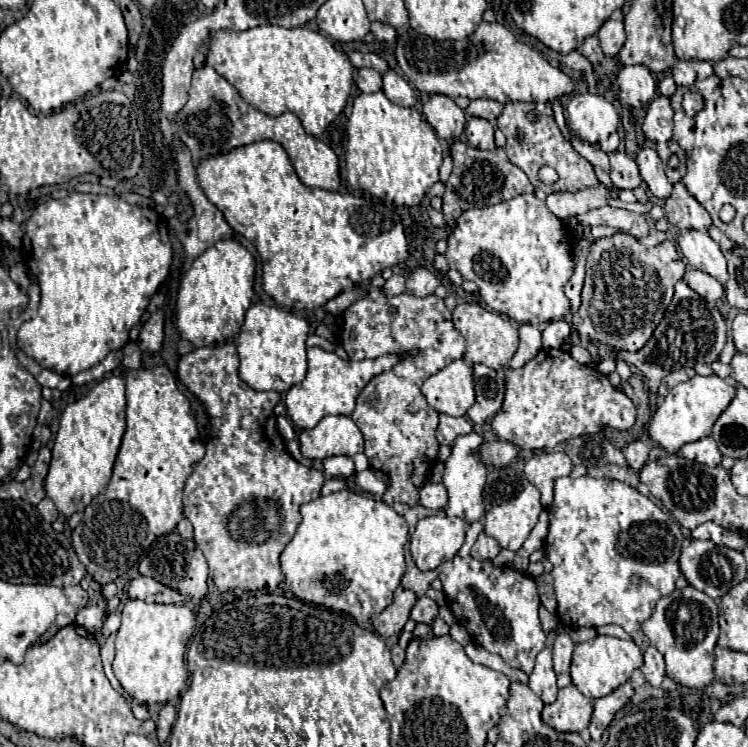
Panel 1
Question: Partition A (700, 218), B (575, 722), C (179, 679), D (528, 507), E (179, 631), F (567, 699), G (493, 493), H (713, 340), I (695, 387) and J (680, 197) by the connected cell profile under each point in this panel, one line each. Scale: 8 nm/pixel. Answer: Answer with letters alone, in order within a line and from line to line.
A J
B F
C E
D G
H
I

